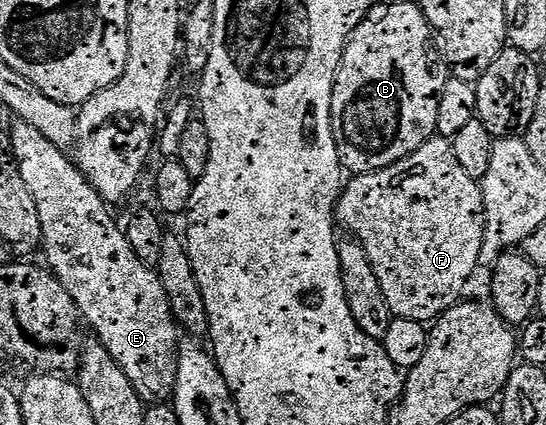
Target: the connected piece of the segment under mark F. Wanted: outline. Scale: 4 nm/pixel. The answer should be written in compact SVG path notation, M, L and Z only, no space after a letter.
M434 137L415 153L395 161L390 167L384 167L378 171L372 171L366 175L353 175L352 178L344 184L341 197L337 201L335 208L335 219L338 224L341 223L350 231L352 238L361 244L361 248L367 253L371 261L371 269L375 269L375 277L383 289L383 297L389 306L390 316L399 319L410 319L419 321L426 325L432 324L437 316L442 315L444 311L450 311L456 303L462 302L465 286L469 283L469 278L473 275L473 270L478 270L480 261L480 247L483 245L483 235L485 229L484 219L484 201L479 190L478 180L472 179L467 175L463 166L459 165L459 160L455 155L452 142L448 138Z

